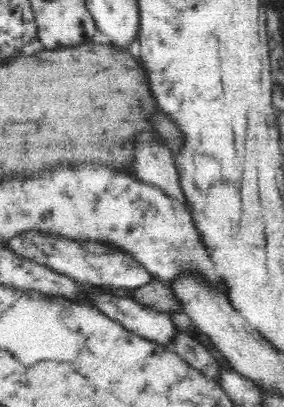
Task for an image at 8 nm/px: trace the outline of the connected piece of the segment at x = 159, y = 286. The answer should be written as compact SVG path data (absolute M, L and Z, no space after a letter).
M153 280L142 288L132 289L130 296L138 303L148 306L158 312L174 314L181 312L178 299L166 282Z

